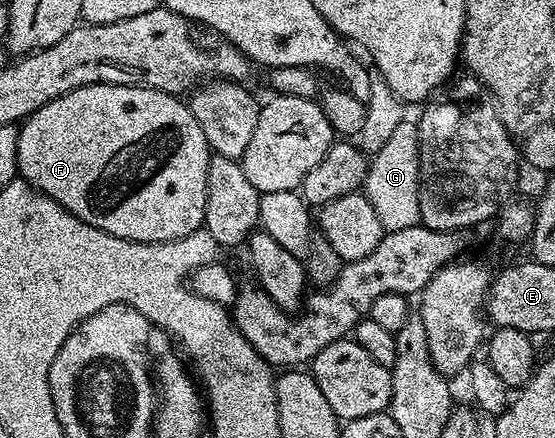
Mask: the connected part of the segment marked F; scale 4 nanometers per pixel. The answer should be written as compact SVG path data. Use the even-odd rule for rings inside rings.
M93 84L77 88L48 102L42 108L37 108L18 128L18 176L21 179L27 180L35 190L64 206L64 210L68 210L76 218L88 222L88 226L96 226L116 238L141 244L163 244L169 240L179 240L203 227L206 179L211 155L208 142L204 138L204 130L200 130L196 118L179 97L169 96L155 88L140 88L136 84Z

